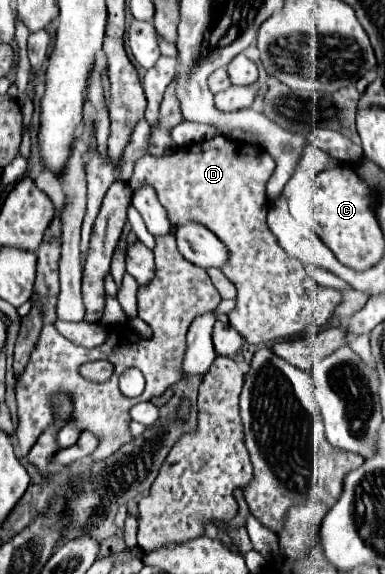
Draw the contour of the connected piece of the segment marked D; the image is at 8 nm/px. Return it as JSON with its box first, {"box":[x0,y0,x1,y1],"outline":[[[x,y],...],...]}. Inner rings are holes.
{"box":[128,136,342,344],"outline":[[[214,136],[200,144],[182,146],[164,158],[150,154],[138,158],[134,174],[128,180],[132,194],[138,186],[154,186],[174,226],[200,222],[224,242],[228,260],[220,266],[220,272],[238,290],[236,306],[228,314],[228,320],[250,344],[300,336],[310,328],[320,330],[342,302],[340,290],[320,286],[310,278],[304,270],[306,264],[288,256],[270,232],[266,224],[266,182],[272,174],[274,160],[264,150],[226,136]]]}

